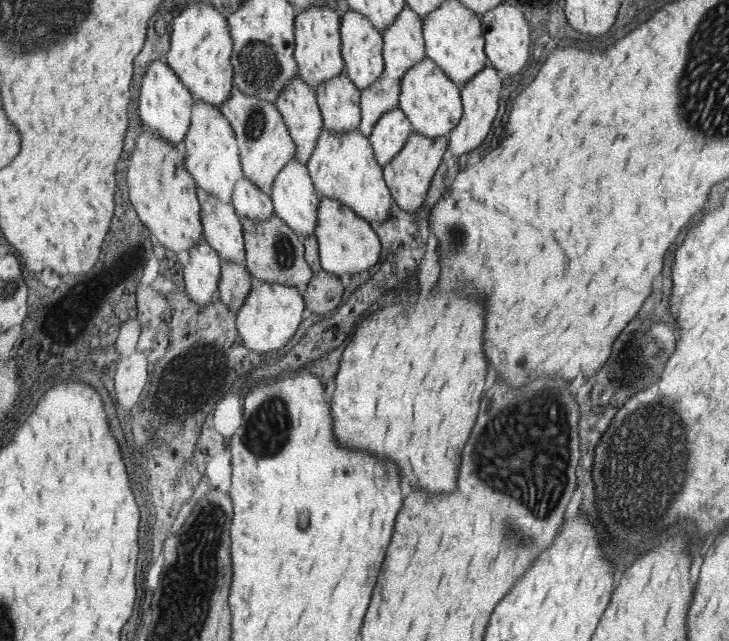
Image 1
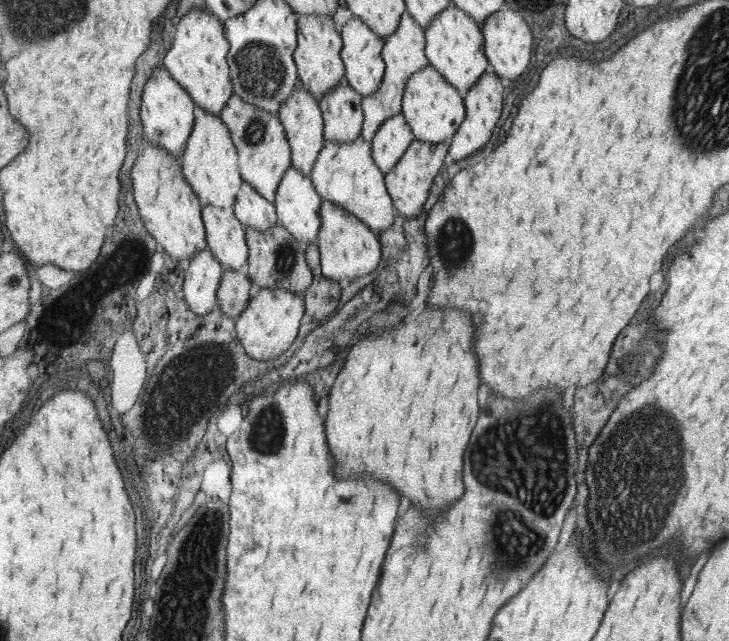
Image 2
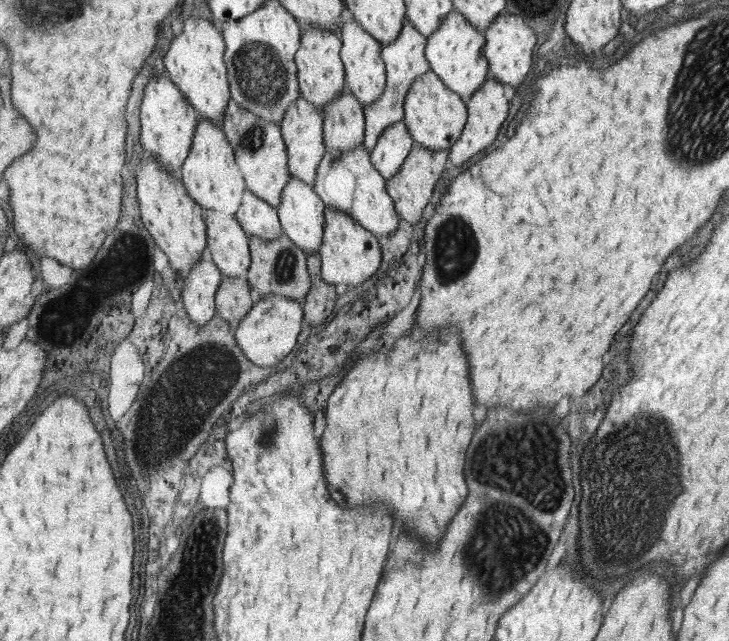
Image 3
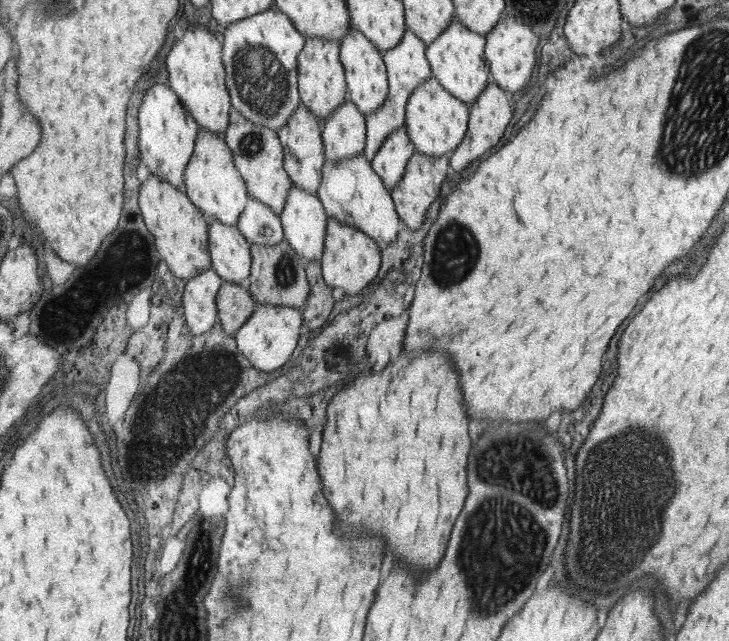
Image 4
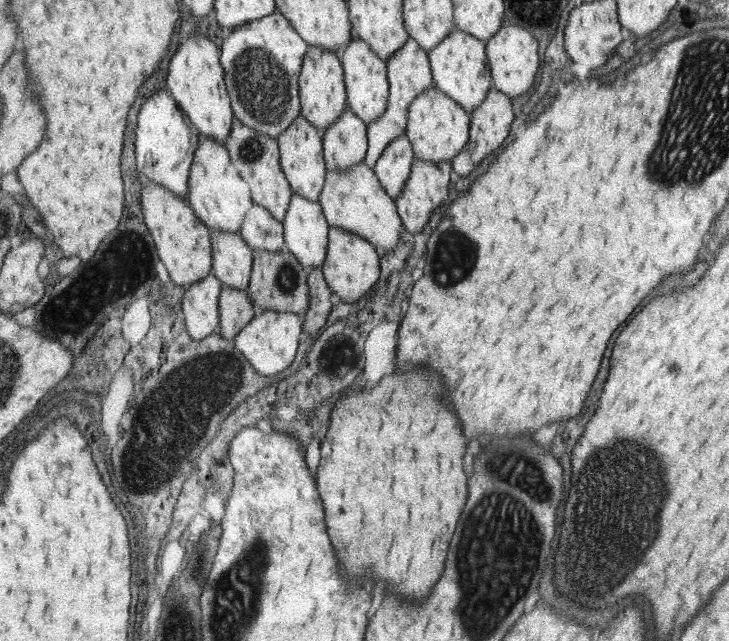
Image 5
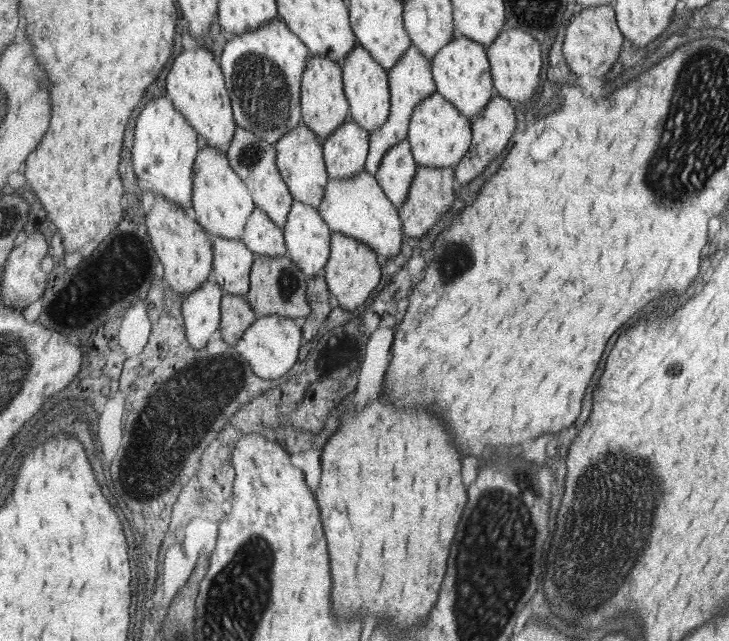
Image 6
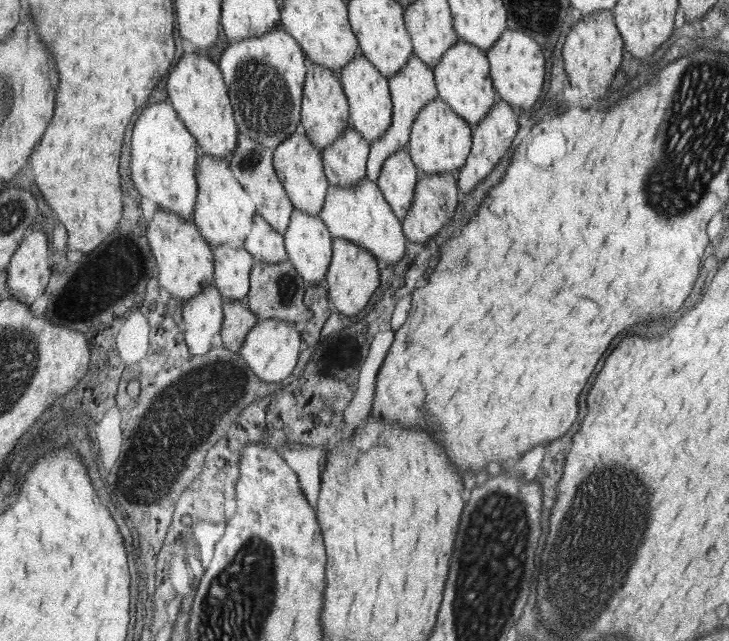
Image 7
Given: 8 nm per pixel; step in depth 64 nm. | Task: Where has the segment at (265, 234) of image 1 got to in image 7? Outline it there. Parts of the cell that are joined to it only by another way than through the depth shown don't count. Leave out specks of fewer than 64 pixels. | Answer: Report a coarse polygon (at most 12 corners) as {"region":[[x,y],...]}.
{"region":[[289,260],[255,262],[245,303],[259,320],[305,325],[309,287]]}

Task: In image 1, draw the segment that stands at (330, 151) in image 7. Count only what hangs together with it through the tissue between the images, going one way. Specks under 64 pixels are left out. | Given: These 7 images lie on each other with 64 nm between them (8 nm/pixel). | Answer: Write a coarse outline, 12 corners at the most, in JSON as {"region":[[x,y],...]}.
{"region":[[342,73],[316,85],[328,131],[360,129],[361,90]]}

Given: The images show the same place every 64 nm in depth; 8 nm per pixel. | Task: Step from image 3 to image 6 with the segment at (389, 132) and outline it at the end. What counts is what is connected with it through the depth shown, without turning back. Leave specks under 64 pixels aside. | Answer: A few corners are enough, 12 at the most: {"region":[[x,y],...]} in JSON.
{"region":[[406,138],[386,151],[375,176],[385,195],[406,203],[417,163]]}

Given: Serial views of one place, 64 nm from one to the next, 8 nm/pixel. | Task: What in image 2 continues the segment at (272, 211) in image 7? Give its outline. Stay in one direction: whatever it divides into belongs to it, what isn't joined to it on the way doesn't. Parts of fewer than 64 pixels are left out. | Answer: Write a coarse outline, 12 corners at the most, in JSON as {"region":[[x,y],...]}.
{"region":[[233,93],[219,115],[243,182],[274,202],[292,166],[279,115]]}

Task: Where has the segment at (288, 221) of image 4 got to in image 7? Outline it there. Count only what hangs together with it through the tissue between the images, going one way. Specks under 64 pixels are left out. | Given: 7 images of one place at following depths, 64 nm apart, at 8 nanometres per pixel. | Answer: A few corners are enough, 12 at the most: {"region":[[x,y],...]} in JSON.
{"region":[[293,209],[288,260],[309,285],[325,280],[334,240],[325,221]]}

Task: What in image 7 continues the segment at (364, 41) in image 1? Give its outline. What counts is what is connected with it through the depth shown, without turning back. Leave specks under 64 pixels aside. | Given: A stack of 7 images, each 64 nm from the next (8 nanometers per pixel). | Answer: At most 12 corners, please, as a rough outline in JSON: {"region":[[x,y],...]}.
{"region":[[362,53],[340,77],[368,144],[393,122],[389,79]]}

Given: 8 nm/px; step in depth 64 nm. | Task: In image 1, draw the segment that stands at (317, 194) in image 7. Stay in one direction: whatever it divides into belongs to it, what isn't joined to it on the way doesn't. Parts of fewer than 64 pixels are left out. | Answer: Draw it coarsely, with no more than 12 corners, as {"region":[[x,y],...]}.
{"region":[[300,75],[275,104],[307,165],[324,126],[317,93]]}

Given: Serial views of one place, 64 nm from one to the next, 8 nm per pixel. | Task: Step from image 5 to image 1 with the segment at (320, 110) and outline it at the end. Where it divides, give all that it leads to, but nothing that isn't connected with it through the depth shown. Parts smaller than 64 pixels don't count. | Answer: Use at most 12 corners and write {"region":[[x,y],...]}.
{"region":[[336,4],[297,13],[298,75],[316,90],[342,72]]}

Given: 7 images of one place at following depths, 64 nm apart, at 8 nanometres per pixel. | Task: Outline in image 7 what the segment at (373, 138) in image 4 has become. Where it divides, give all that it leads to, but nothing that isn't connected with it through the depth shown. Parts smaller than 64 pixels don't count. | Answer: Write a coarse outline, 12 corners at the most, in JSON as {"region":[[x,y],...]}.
{"region":[[416,54],[388,79],[393,122],[369,144],[367,177],[409,143],[414,119],[437,98],[433,69]]}

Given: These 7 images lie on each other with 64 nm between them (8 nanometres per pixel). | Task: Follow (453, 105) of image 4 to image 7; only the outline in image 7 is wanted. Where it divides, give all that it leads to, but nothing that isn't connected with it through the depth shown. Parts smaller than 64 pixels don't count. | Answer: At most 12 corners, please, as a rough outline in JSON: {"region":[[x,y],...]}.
{"region":[[437,97],[407,144],[424,173],[456,173],[473,128]]}

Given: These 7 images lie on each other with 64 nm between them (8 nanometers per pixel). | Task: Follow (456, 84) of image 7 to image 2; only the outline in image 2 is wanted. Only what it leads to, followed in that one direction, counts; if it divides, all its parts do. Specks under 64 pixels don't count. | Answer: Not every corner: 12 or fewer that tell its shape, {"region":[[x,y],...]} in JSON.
{"region":[[455,4],[425,30],[425,55],[464,97],[489,61]]}

